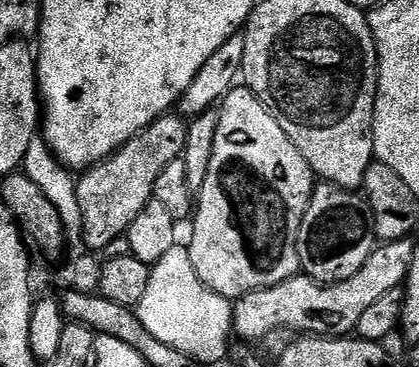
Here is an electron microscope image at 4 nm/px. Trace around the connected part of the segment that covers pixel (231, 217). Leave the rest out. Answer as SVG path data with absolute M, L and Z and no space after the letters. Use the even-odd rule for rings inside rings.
M236 86L232 88L231 91L223 97L221 103L218 105L217 111L219 114L219 121L217 122L217 138L213 140L213 162L209 162L209 174L205 174L205 186L198 189L197 192L197 207L193 212L195 229L191 232L189 251L191 253L191 261L193 262L193 270L197 270L197 274L201 278L203 285L234 302L245 294L256 292L262 288L272 288L281 282L291 280L295 276L300 275L299 231L301 230L301 222L309 210L311 196L315 193L317 177L315 173L312 172L310 166L305 162L305 158L301 158L297 146L293 146L293 142L289 142L285 130L281 130L281 126L277 126L277 118L273 118L273 114L270 110L252 94L250 88L246 86Z

